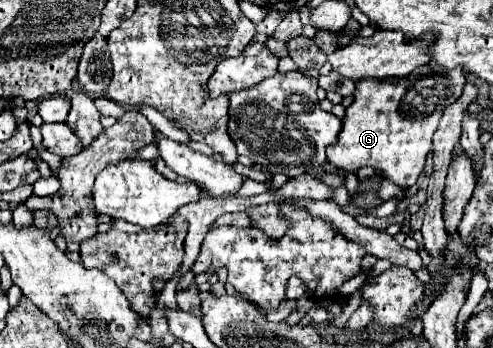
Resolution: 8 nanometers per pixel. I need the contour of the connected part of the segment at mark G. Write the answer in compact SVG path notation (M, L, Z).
M436 62L416 68L398 84L376 78L360 80L354 90L354 102L346 108L338 142L326 150L328 162L340 172L358 172L364 166L372 166L402 190L414 186L432 148L438 118L462 94L464 84L462 68L446 70Z

